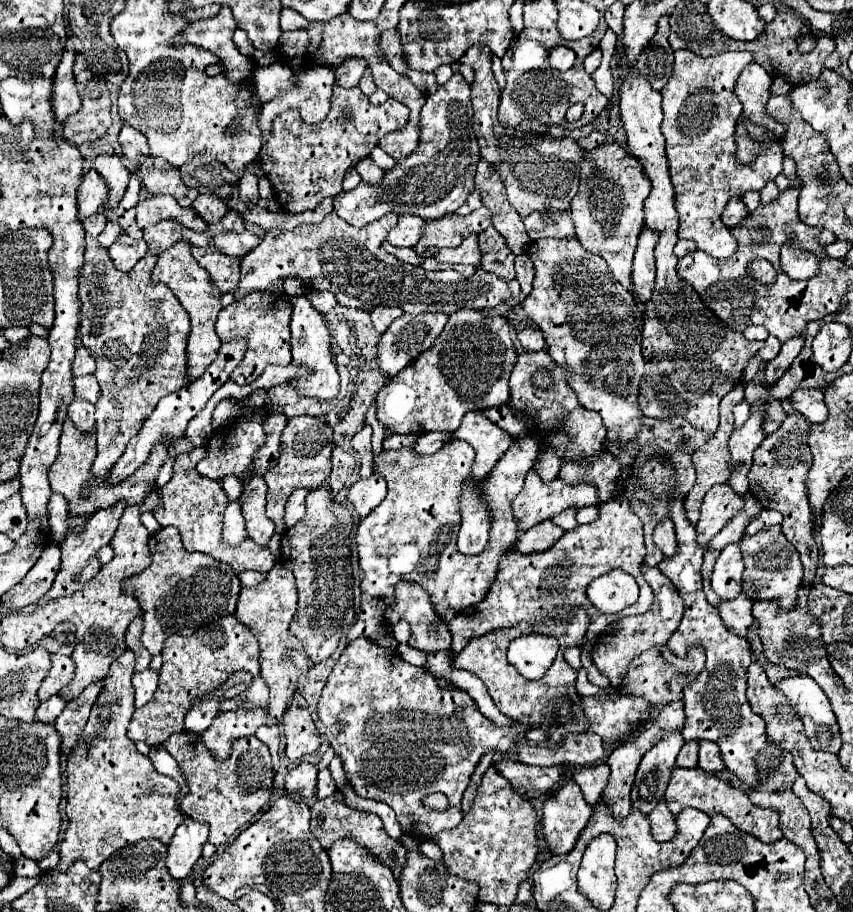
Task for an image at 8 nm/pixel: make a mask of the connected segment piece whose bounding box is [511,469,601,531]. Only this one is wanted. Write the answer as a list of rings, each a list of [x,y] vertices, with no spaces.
[[[535,469],[529,471],[529,475],[525,477],[525,487],[521,489],[521,493],[515,497],[513,501],[513,515],[515,515],[515,523],[521,531],[527,531],[529,527],[553,517],[553,515],[559,515],[561,511],[569,509],[569,507],[575,507],[575,509],[581,509],[581,507],[589,507],[589,505],[599,505],[599,497],[597,497],[597,487],[591,485],[591,483],[575,483],[575,485],[569,485],[565,483],[563,479],[553,479],[549,483],[545,483]]]

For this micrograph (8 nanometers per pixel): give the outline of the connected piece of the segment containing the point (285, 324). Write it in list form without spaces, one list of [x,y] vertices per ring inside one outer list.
[[[245,295],[243,299],[235,299],[229,307],[223,307],[217,319],[217,335],[221,341],[229,341],[233,337],[243,337],[249,341],[247,353],[239,367],[231,373],[231,379],[237,385],[253,383],[267,365],[289,365],[291,363],[291,343],[289,343],[289,319],[291,319],[291,303],[287,295]]]

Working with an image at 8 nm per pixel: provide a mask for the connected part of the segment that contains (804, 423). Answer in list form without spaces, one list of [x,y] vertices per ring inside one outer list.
[[[783,401],[785,411],[789,417],[785,423],[755,449],[753,455],[753,467],[749,471],[749,493],[759,499],[759,503],[767,509],[777,509],[783,515],[781,529],[785,537],[793,543],[793,547],[801,555],[801,563],[805,569],[801,585],[807,587],[815,581],[815,571],[817,571],[817,559],[819,559],[819,549],[815,543],[815,517],[813,509],[807,499],[807,473],[811,467],[811,451],[807,445],[807,433],[809,433],[809,421],[799,415],[789,401]]]

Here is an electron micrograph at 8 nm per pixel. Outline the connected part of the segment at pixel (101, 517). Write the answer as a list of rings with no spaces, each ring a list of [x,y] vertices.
[[[119,503],[119,507],[113,507],[109,511],[97,511],[97,515],[91,515],[89,521],[83,527],[79,527],[79,529],[75,529],[75,533],[69,533],[67,535],[67,539],[61,543],[61,551],[63,551],[61,569],[59,569],[59,573],[55,577],[55,583],[53,583],[51,591],[41,599],[41,603],[53,601],[57,597],[72,595],[76,591],[79,591],[85,583],[88,583],[97,574],[101,568],[101,563],[97,559],[97,551],[111,541],[115,529],[117,529],[119,517],[123,515],[123,509],[125,507]]]

